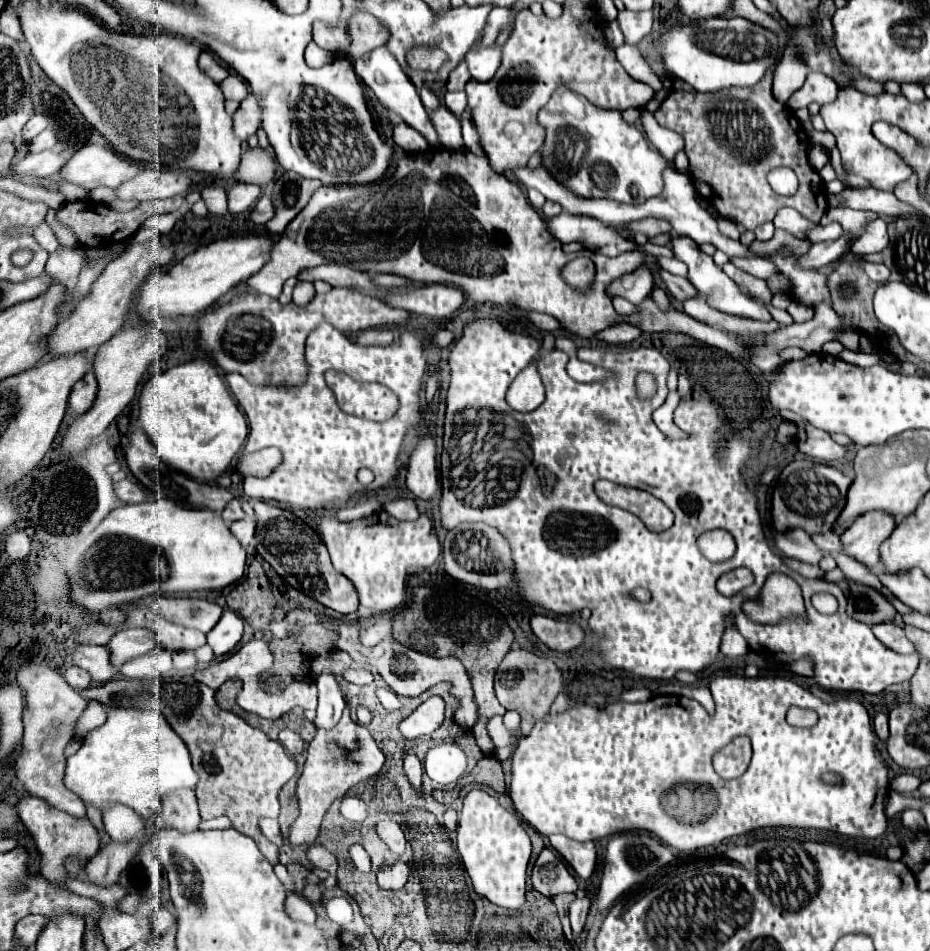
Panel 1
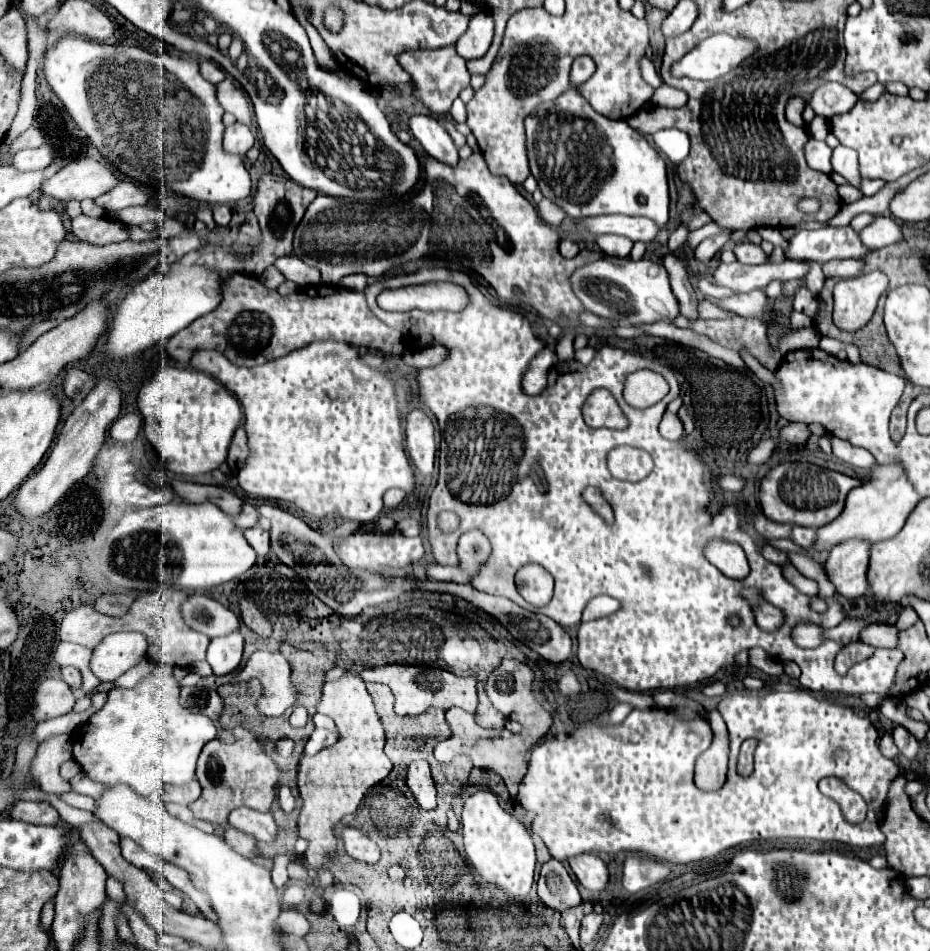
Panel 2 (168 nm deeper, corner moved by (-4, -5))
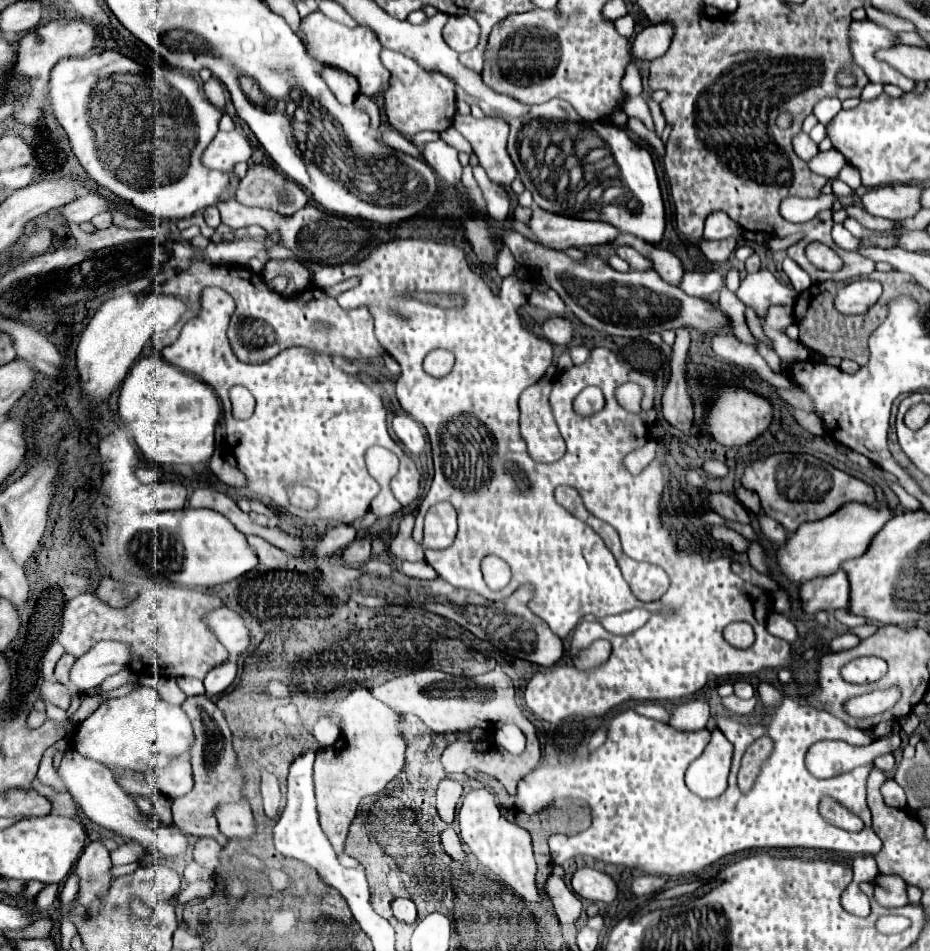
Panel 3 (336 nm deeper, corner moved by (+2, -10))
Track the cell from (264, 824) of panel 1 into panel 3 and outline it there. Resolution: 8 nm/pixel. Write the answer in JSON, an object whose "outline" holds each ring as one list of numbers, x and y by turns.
{"outline":[[227,802,227,804,219,804,213,810,217,822,219,822,219,830,227,836,227,838,247,838,255,832,255,820,253,820,253,812,249,808,247,802]]}

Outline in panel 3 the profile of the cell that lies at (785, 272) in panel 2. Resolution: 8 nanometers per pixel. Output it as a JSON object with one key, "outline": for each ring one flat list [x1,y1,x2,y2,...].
{"outline":[[685,272,677,288,687,292,689,296,711,298,717,296,723,288,723,276,719,272]]}

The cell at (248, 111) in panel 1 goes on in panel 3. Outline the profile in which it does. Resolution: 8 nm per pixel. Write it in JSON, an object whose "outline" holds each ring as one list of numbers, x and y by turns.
{"outline":[[219,132,213,142,207,146,207,150,201,156,201,162,205,168,231,172,231,168,237,162,247,162,251,158,251,146,247,138,239,132]]}

